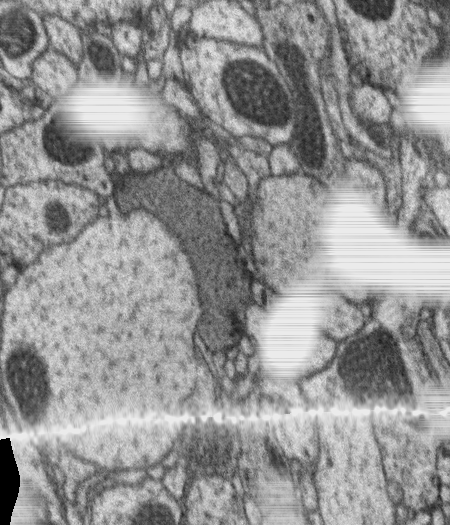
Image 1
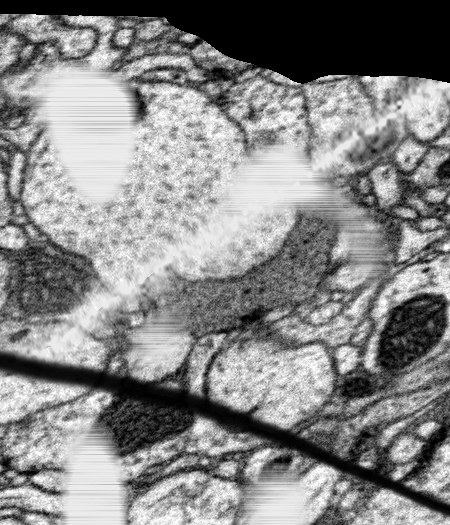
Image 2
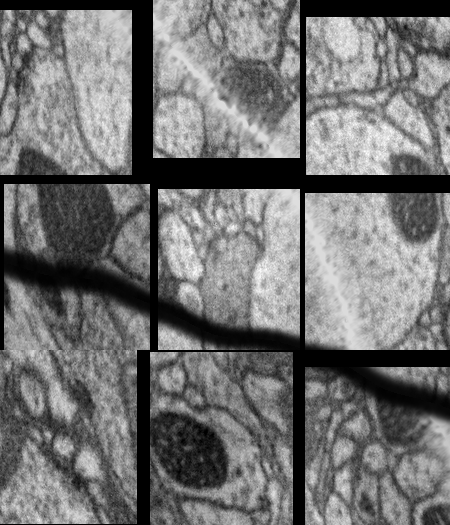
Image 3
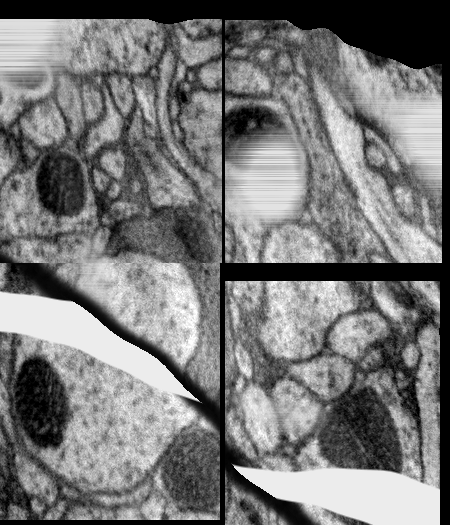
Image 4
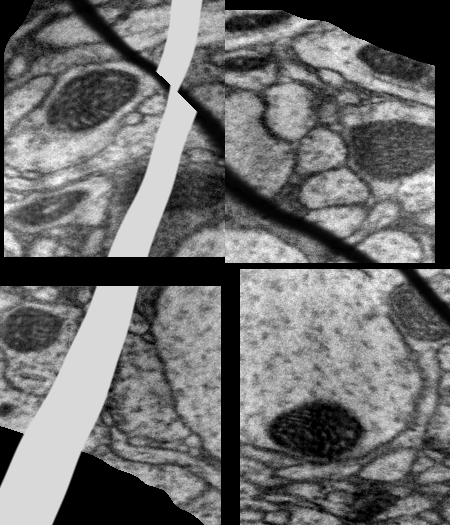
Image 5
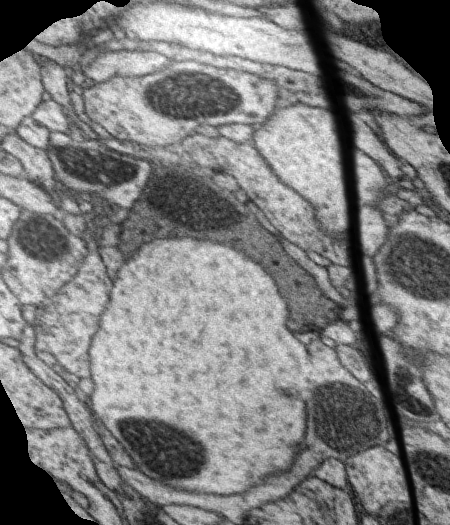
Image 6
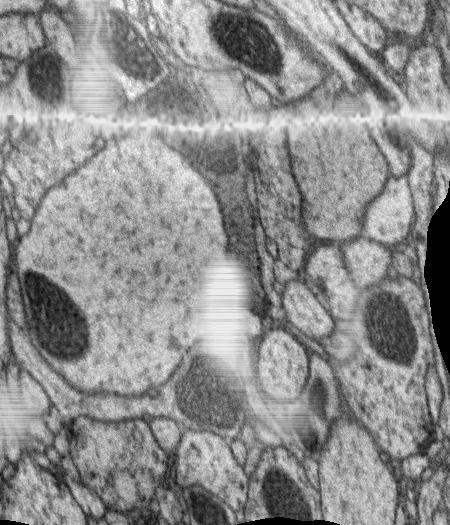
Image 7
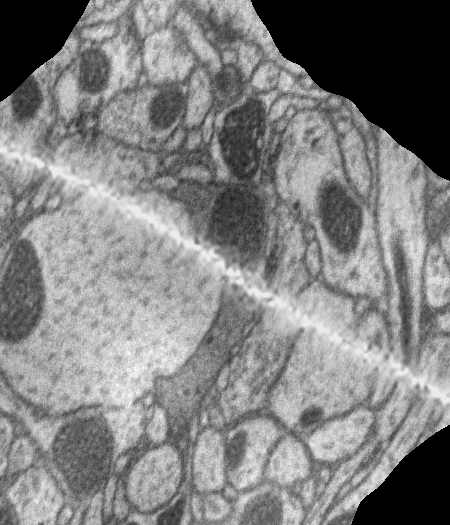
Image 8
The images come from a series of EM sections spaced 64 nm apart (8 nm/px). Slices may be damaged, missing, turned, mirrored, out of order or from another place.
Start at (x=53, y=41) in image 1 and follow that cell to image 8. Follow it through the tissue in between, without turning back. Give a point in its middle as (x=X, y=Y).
(x=198, y=97)

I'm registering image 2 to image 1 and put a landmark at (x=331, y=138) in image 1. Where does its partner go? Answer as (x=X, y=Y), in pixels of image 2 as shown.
(x=370, y=403)

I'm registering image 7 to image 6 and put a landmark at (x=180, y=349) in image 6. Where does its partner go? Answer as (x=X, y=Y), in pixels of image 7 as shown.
(x=114, y=245)

